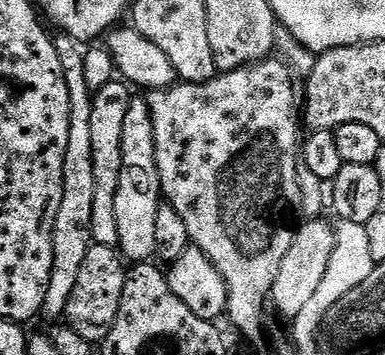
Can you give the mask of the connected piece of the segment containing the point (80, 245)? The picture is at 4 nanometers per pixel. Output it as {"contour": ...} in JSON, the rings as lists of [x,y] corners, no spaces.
{"contour":[[[59,33],[54,38],[54,47],[60,57],[60,66],[64,71],[65,84],[69,90],[70,104],[70,124],[68,152],[65,153],[64,160],[64,196],[61,197],[60,209],[56,214],[56,224],[53,225],[53,264],[52,276],[49,277],[48,288],[45,290],[44,304],[42,305],[41,319],[48,322],[57,323],[65,317],[68,297],[72,294],[72,289],[76,286],[77,275],[80,273],[80,265],[84,264],[84,259],[88,254],[88,248],[93,245],[92,234],[92,209],[95,204],[95,162],[92,146],[91,128],[91,104],[93,102],[92,91],[86,84],[84,73],[84,52],[81,45],[75,41],[73,35]]]}

